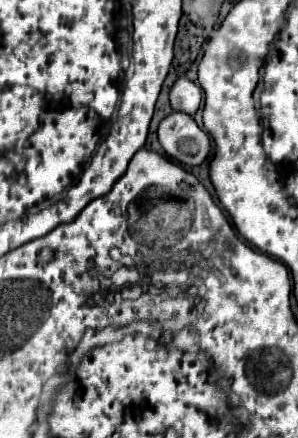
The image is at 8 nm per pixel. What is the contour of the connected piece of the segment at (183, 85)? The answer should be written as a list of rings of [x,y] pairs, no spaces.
[[[180,78],[170,90],[170,106],[176,112],[194,116],[202,102],[202,88],[188,78]]]

